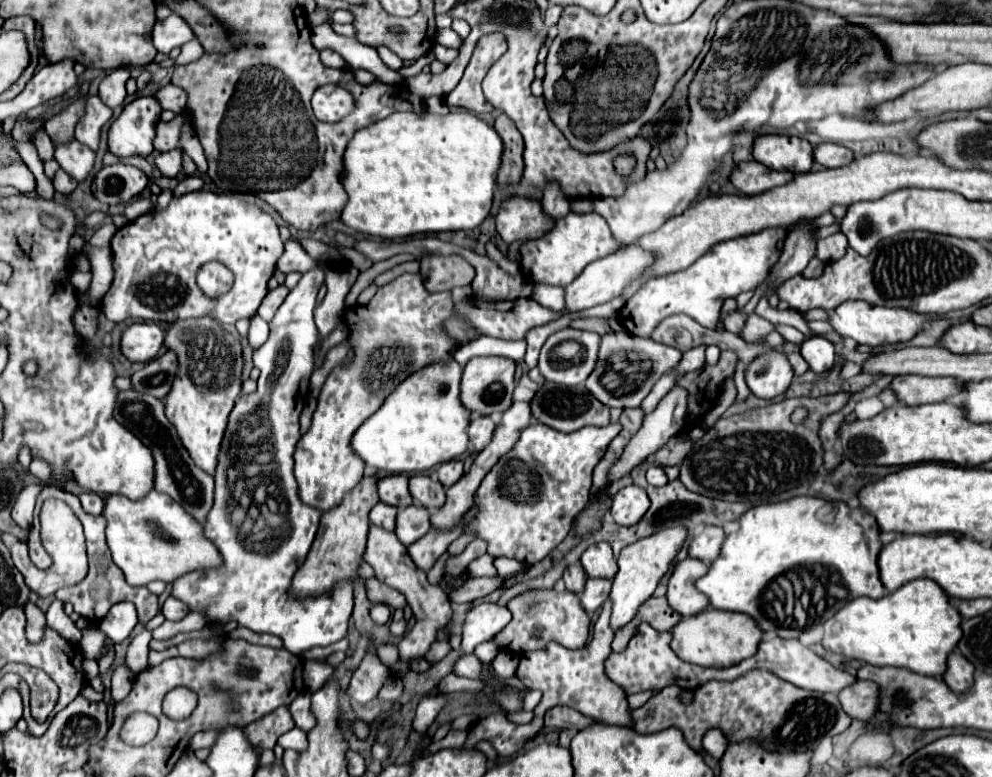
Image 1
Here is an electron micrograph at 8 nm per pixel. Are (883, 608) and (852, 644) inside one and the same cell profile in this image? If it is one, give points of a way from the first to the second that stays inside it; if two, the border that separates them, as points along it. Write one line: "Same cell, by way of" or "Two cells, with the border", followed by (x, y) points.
Same cell, by way of (861, 644)

